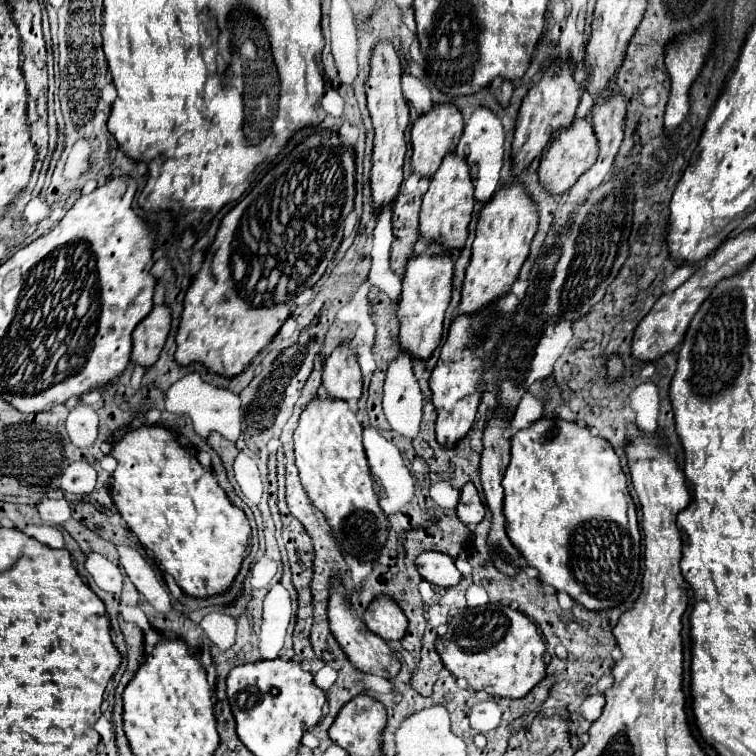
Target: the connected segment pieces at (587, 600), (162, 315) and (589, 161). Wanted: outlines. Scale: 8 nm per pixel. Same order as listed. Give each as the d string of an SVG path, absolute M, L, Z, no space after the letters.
M543 417L511 437L511 461L503 475L507 493L507 537L525 557L527 565L539 571L539 581L569 593L589 611L611 609L627 601L639 577L639 523L637 507L627 489L627 477L619 457L607 439L593 437L587 427L563 419Z
M155 305L155 309L133 331L131 361L149 367L157 361L163 343L171 327L171 311L167 305Z
M587 117L575 119L569 127L553 133L551 143L547 145L547 149L541 155L539 179L549 189L549 193L553 193L553 195L567 193L573 187L573 183L593 165L593 161L597 159L597 153L599 153L599 141L593 133L593 125L587 121Z

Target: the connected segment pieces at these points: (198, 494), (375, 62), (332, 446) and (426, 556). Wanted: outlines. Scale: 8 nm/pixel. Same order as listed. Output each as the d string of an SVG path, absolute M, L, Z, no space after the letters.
M159 425L127 427L121 439L111 445L109 455L117 461L111 485L113 503L121 517L127 521L129 529L137 535L139 543L153 551L155 559L165 567L167 573L173 575L185 593L193 597L223 593L233 583L243 559L247 557L251 527L247 515L229 501L227 493L217 483L215 473L205 469L197 457L179 443L171 429Z
M377 41L371 51L371 71L365 81L367 109L371 113L375 143L373 143L373 169L371 169L371 189L373 205L379 211L383 205L393 203L401 181L403 181L403 157L405 157L405 129L409 125L409 107L401 91L401 61L391 41Z
M315 397L303 409L295 429L295 457L301 483L309 499L325 515L341 549L371 563L387 539L387 519L377 503L365 449L361 443L363 425L347 401Z
M425 551L417 557L417 569L423 579L439 587L451 587L461 581L461 573L455 567L455 561L439 551Z

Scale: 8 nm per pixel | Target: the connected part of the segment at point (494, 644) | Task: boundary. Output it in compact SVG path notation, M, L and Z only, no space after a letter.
M483 605L465 609L453 617L449 631L437 639L437 653L457 679L463 679L473 691L487 691L497 697L525 697L539 681L545 679L545 643L537 633L537 625L505 605Z

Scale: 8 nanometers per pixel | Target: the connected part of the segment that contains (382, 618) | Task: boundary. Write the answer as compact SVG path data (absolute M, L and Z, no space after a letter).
M375 597L363 615L365 625L385 641L399 641L405 635L407 621L393 597Z

